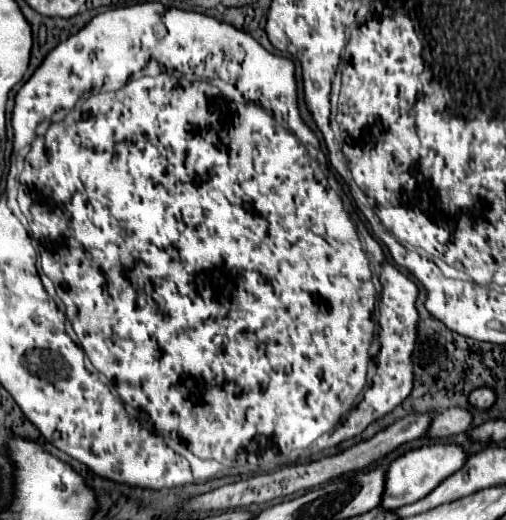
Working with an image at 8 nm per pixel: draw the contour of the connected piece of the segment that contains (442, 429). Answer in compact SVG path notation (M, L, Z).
M449 408L435 416L435 422L431 424L429 434L439 438L453 436L453 434L465 432L471 422L473 422L473 414L469 408Z

